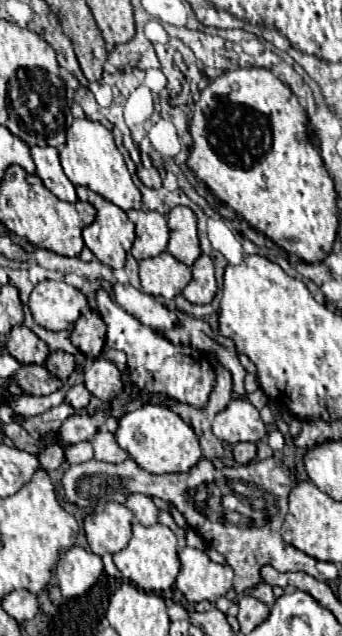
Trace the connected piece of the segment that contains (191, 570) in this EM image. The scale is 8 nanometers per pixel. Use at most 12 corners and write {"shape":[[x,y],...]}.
{"shape":[[179,551],[175,585],[187,601],[215,601],[233,569],[205,551]]}

